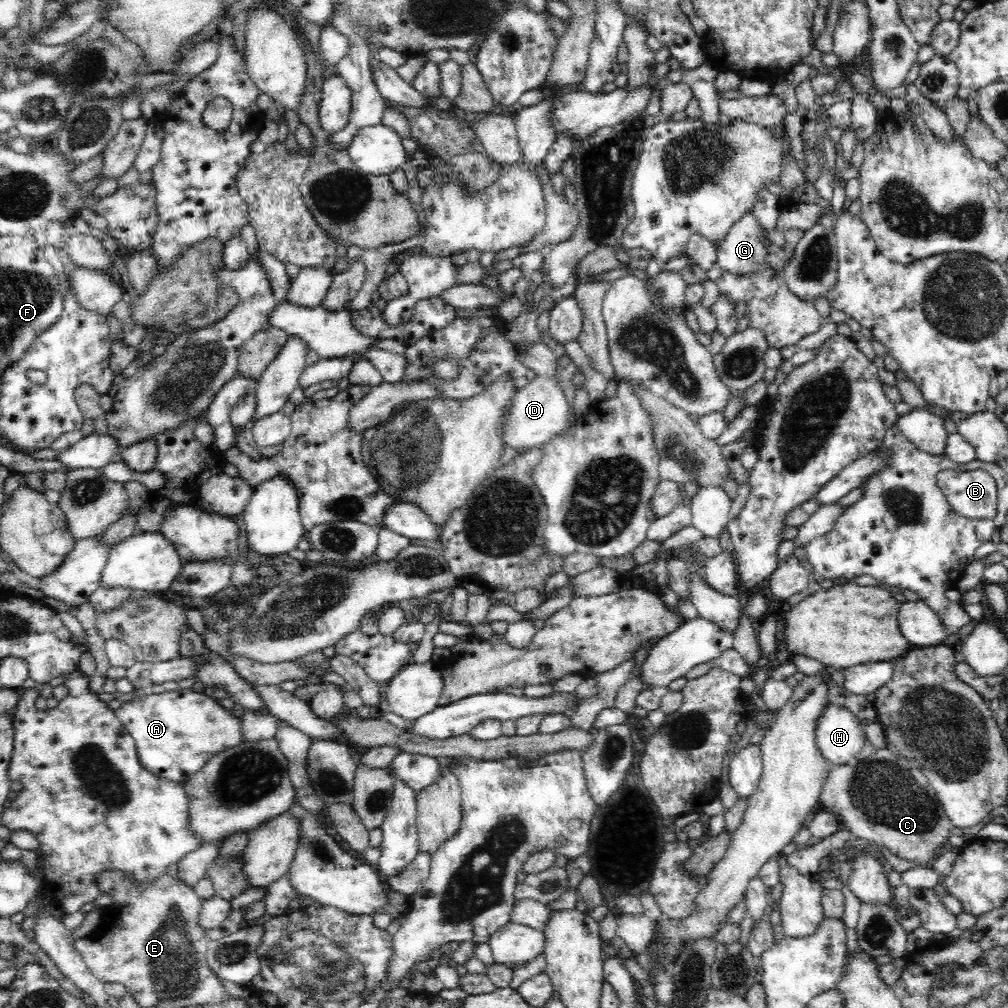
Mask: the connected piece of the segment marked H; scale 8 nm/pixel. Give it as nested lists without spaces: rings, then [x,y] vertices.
[[[840,703],[828,705],[816,722],[816,744],[823,758],[835,766],[848,765],[866,745],[865,723]]]

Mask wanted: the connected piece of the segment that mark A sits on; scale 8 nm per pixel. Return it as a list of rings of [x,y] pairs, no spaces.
[[[184,687],[160,694],[150,691],[147,695],[136,697],[131,702],[122,702],[115,710],[116,716],[128,729],[128,734],[134,739],[139,762],[157,778],[186,784],[194,773],[200,772],[208,760],[228,747],[239,745],[242,742],[241,719],[236,717],[226,702],[207,696],[204,692],[196,692]]]

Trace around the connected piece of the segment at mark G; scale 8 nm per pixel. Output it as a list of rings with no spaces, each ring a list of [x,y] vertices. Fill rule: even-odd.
[[[746,213],[732,224],[717,247],[718,266],[738,276],[756,273],[769,265],[766,258],[770,252],[766,244],[770,244],[766,227],[762,227],[752,213]]]

